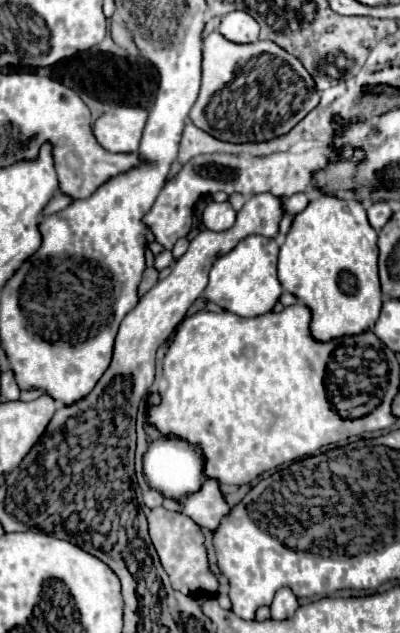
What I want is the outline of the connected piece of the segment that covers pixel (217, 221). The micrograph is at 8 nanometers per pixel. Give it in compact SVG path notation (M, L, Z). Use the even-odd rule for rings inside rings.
M211 202L203 210L203 224L215 232L227 230L235 224L235 210L229 202Z

